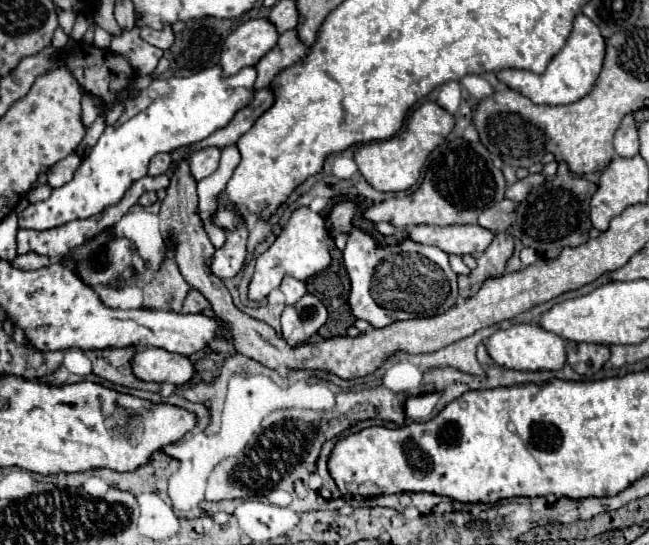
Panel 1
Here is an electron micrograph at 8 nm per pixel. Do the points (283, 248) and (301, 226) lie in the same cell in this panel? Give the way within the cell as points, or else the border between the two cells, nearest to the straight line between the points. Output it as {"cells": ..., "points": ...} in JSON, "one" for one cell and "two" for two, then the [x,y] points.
{"cells":"one","points":[[294,238]]}

